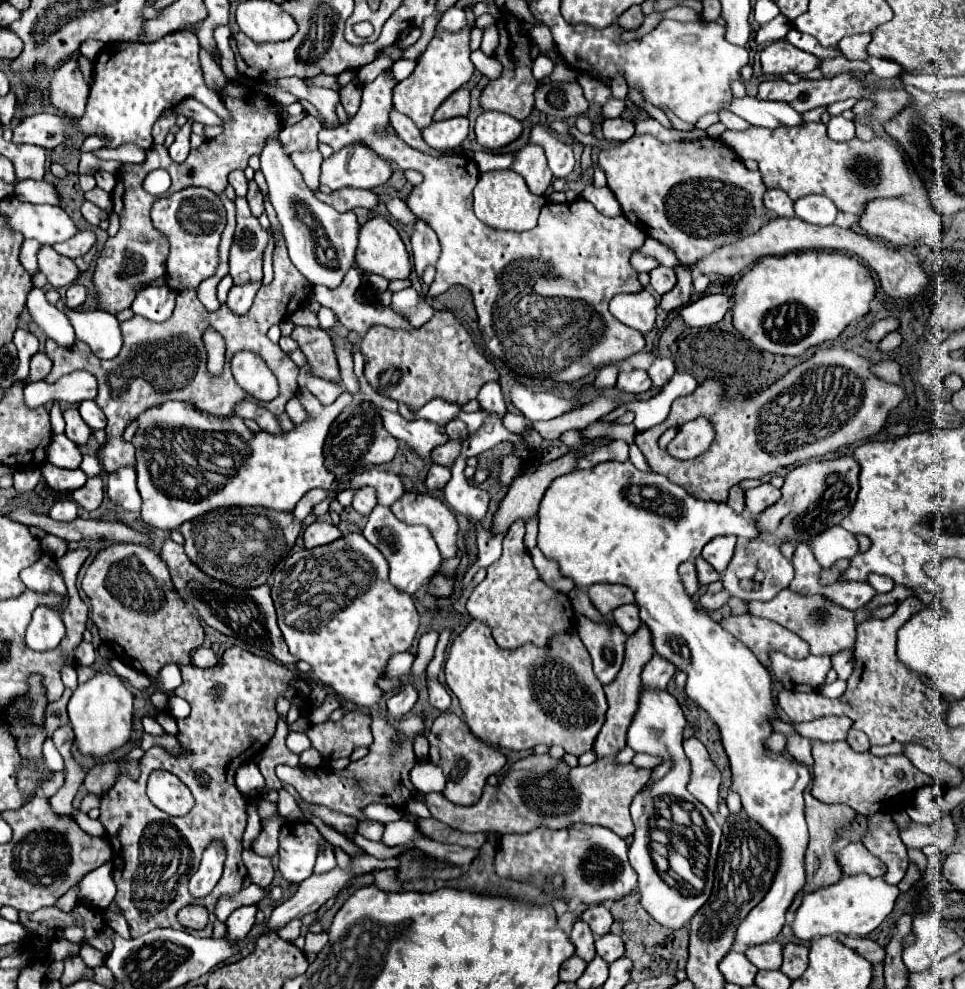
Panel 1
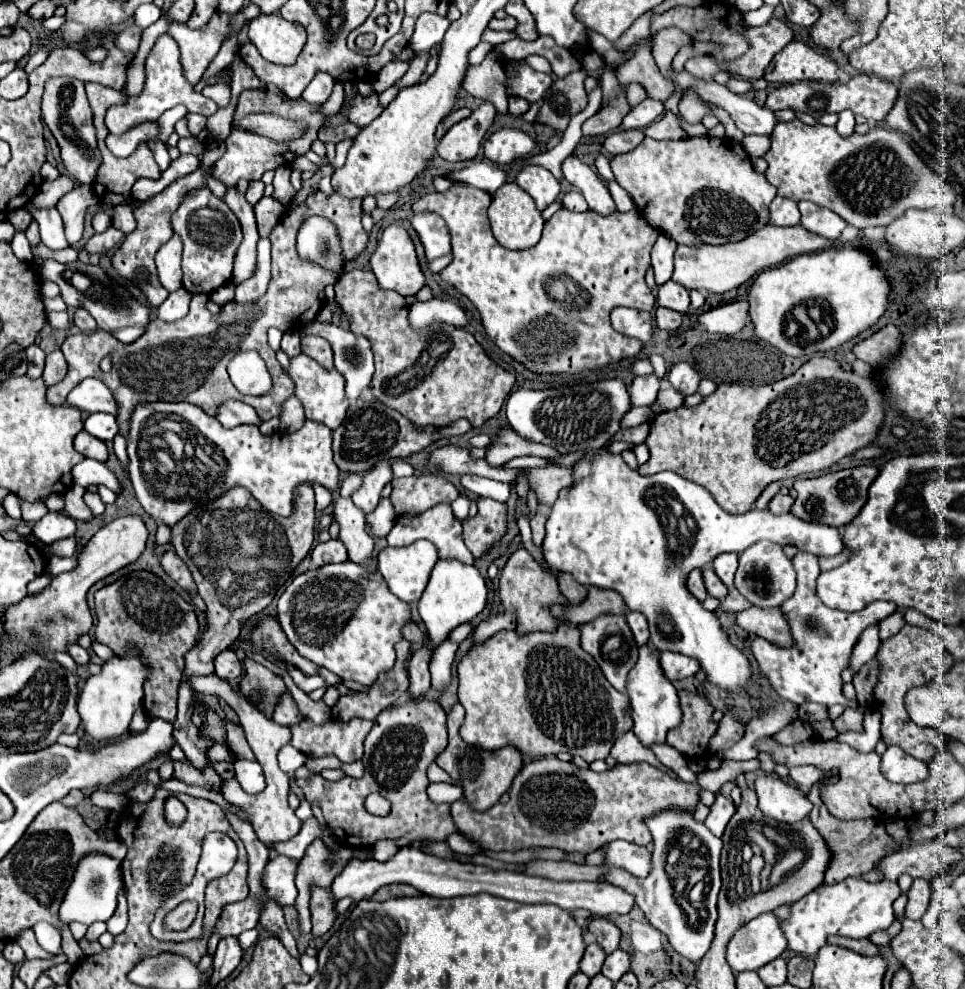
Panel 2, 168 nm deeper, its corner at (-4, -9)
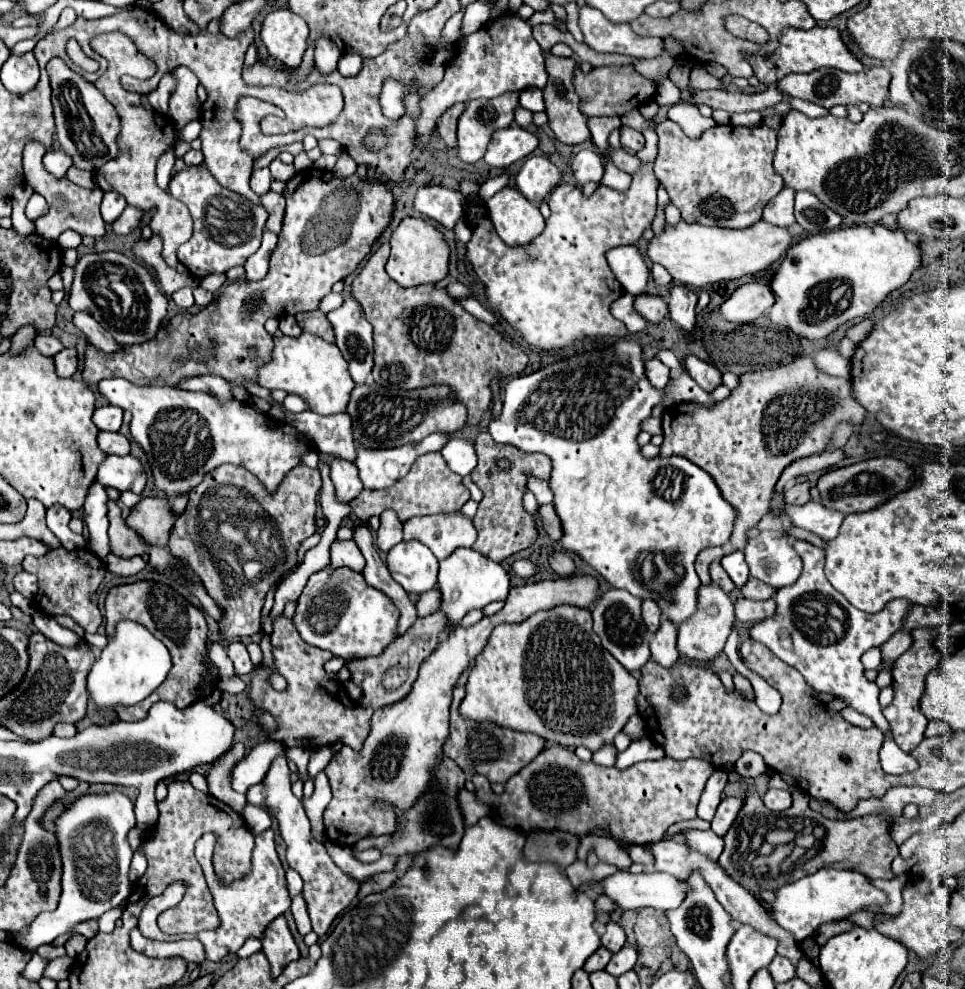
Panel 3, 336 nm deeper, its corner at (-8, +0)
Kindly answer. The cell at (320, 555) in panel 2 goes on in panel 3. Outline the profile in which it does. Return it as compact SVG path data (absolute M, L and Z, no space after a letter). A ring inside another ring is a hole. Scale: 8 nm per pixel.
M334 541L330 555L332 555L332 563L330 563L332 569L350 567L358 573L362 573L364 569L364 557L354 541Z

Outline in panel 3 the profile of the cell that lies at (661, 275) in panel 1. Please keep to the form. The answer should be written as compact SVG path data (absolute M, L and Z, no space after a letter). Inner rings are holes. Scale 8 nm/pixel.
M674 285L670 287L670 295L668 295L668 315L670 319L680 325L680 329L684 333L690 333L696 325L696 293L692 293L688 287L684 285Z

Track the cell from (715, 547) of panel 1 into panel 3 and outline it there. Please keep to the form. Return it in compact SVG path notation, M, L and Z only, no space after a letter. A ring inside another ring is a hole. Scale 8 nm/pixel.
M734 551L730 555L724 555L722 557L722 567L730 575L730 579L736 583L736 587L742 587L750 577L748 565L744 561L744 553L742 551Z

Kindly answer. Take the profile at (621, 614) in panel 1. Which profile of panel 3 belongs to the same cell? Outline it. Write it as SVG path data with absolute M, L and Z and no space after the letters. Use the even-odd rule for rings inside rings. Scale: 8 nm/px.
M644 599L644 603L642 603L642 617L644 617L644 621L646 621L646 625L648 625L648 631L652 631L652 633L656 633L656 629L660 627L660 607L656 605L656 601L652 601L652 599Z

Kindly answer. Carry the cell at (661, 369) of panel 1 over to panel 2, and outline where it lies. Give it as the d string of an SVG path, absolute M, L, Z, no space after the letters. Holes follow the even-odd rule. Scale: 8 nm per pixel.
M686 362L672 366L672 370L666 374L666 378L674 386L674 390L680 394L694 394L698 388L698 382L700 382L698 372Z

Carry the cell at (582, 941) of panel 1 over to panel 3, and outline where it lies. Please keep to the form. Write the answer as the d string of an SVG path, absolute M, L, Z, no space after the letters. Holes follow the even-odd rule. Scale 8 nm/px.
M600 947L594 955L588 957L588 961L586 961L586 965L584 965L584 971L586 971L586 973L602 971L602 969L608 965L610 957L612 957L612 953L610 953L606 947Z

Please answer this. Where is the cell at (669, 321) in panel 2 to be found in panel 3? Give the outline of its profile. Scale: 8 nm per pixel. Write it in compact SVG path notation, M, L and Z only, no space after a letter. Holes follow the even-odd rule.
M640 293L634 297L634 309L642 317L646 317L650 323L660 323L668 315L666 301L662 297L654 297L654 295L646 295L646 293Z

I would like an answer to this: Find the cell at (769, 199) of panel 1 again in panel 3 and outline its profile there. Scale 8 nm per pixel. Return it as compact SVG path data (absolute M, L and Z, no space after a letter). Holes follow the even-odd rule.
M784 187L766 207L764 221L776 227L790 227L794 223L794 191Z

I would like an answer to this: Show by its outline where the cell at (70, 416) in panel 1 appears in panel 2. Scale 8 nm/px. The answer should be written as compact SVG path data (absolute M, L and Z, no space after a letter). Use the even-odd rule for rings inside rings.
M82 430L80 434L76 434L74 438L74 446L80 454L84 454L86 458L92 458L92 460L100 460L104 462L108 458L108 450L106 450L106 444L94 436L90 436L86 430Z

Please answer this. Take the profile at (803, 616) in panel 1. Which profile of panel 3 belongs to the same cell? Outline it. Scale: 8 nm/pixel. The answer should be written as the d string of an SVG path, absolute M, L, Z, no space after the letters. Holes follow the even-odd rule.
M740 597L740 599L736 599L734 609L736 609L736 619L740 619L744 623L754 623L754 621L764 621L766 617L772 617L776 611L776 603L774 603L774 599L754 601L754 599Z

